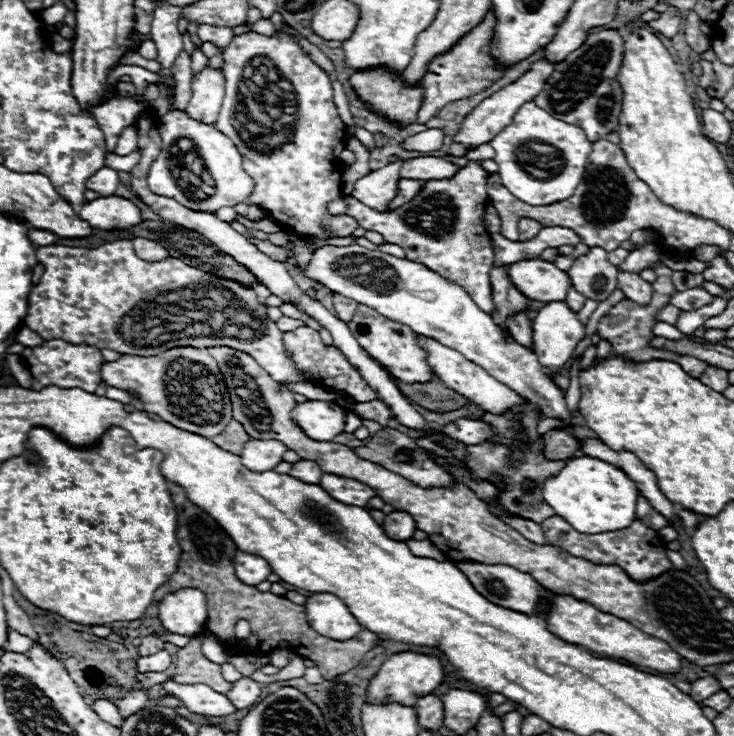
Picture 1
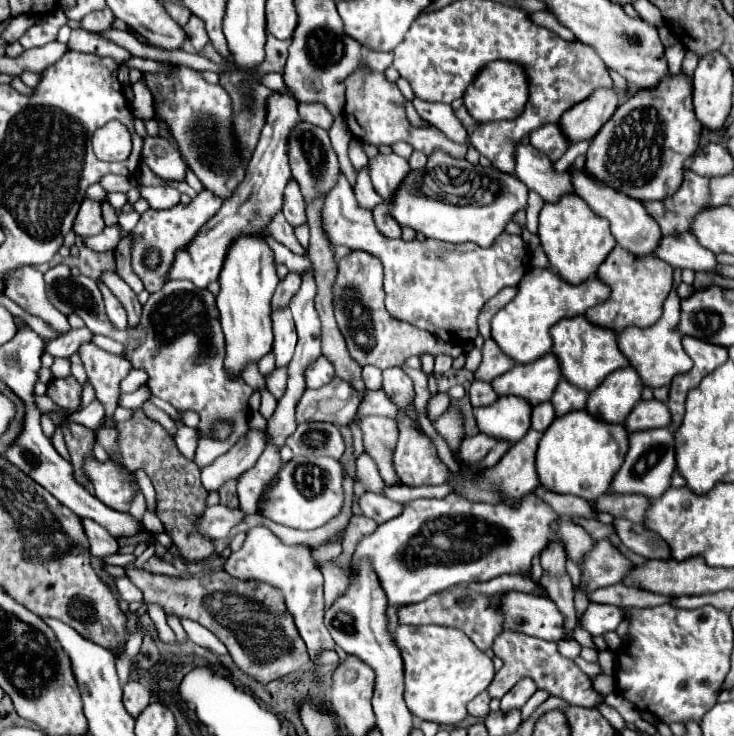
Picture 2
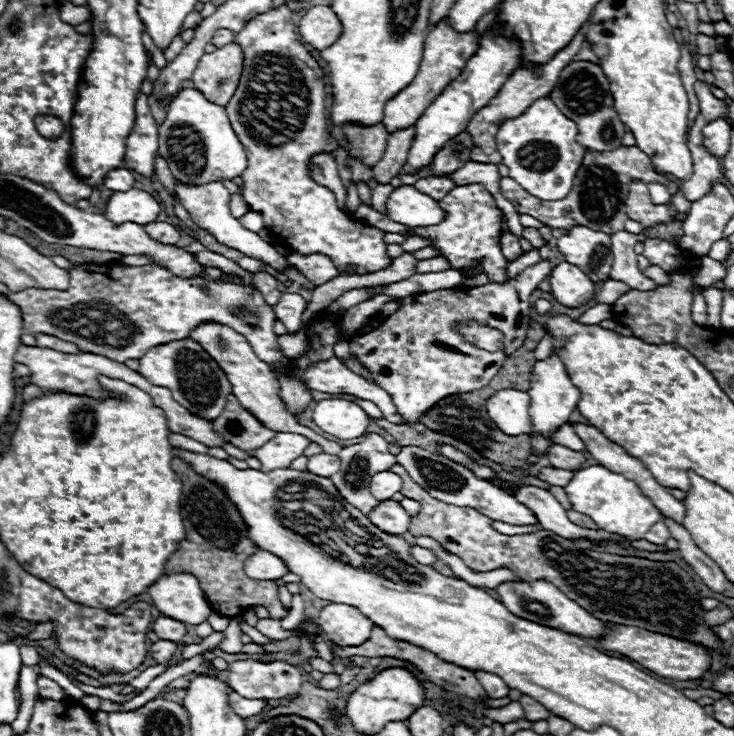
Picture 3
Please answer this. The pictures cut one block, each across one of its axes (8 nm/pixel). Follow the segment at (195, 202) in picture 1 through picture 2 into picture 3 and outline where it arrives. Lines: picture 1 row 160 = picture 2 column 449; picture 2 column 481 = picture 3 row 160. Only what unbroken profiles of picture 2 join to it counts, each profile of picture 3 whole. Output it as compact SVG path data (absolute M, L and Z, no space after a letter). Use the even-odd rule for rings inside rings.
M182 88L166 108L166 120L158 126L158 140L160 156L164 156L172 176L182 184L202 186L208 182L234 180L246 170L244 148L230 126L224 106L208 102L194 88Z

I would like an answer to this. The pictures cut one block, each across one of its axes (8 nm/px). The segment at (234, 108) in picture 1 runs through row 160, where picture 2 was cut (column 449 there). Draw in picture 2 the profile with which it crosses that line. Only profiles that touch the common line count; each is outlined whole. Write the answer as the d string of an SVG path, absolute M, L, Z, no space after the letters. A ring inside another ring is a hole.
M342 172L326 196L322 224L326 224L326 234L334 246L344 244L350 250L364 250L378 256L384 268L386 310L394 318L458 344L472 342L478 336L476 318L482 306L502 288L516 286L530 264L530 254L522 236L506 232L502 232L490 248L480 248L470 242L446 244L436 240L390 240L374 228L372 212L356 204L352 186Z

